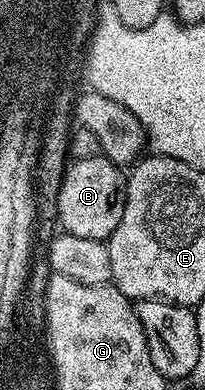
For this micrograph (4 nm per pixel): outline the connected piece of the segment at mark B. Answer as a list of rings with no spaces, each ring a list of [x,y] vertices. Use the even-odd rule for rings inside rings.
[[[101,154],[72,160],[64,172],[62,190],[56,203],[61,229],[78,238],[94,238],[107,242],[114,234],[118,222],[122,222],[125,187],[126,176],[121,165],[114,163],[107,156]]]

